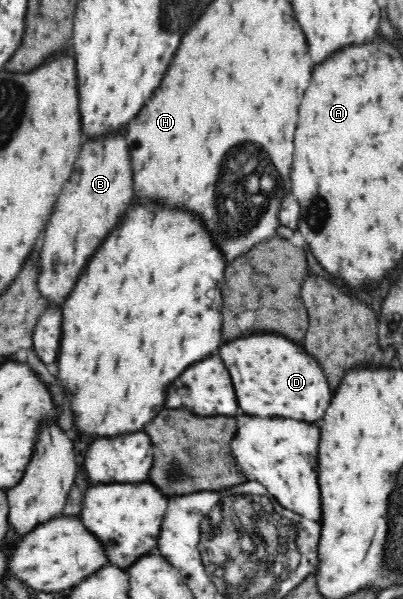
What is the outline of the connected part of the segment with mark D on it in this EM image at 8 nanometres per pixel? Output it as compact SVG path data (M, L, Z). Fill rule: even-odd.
M278 332L256 333L222 345L220 357L232 375L238 403L244 413L260 417L280 415L304 421L318 421L324 417L330 401L327 379L320 364L304 353L300 344Z

